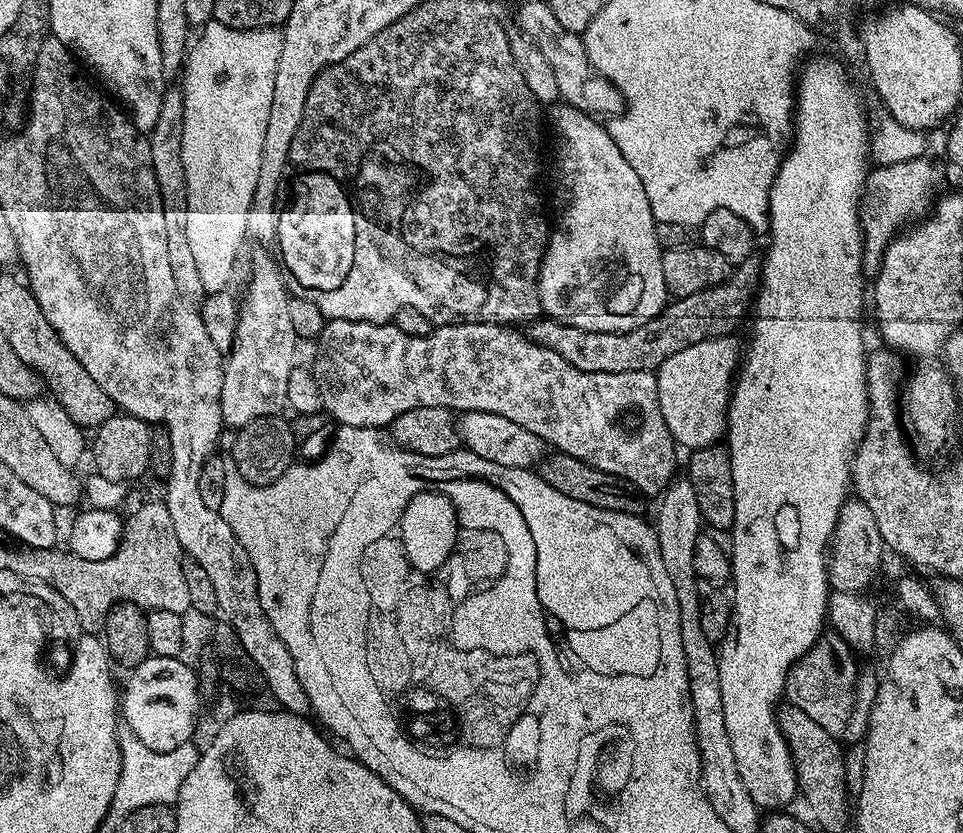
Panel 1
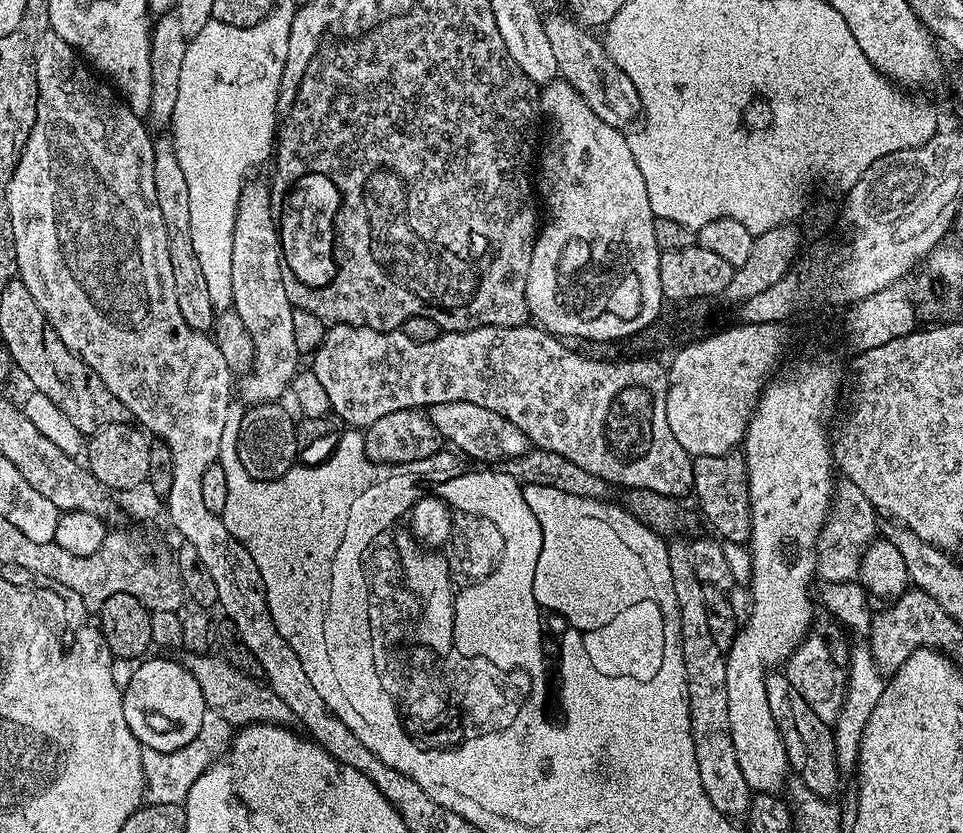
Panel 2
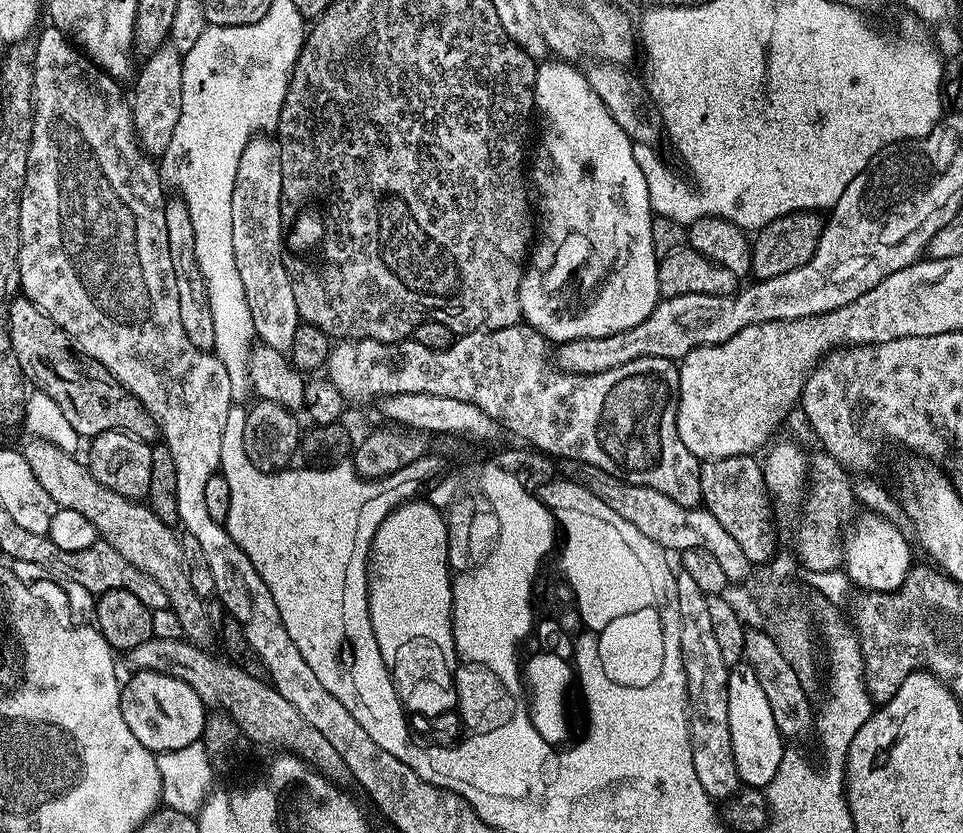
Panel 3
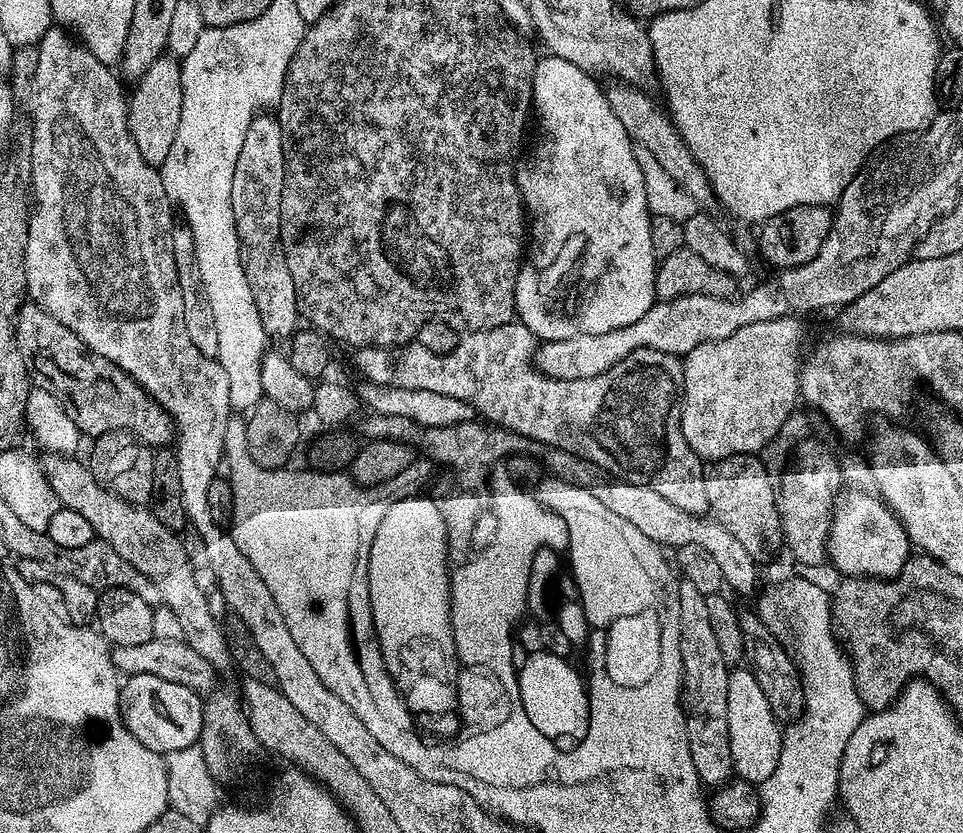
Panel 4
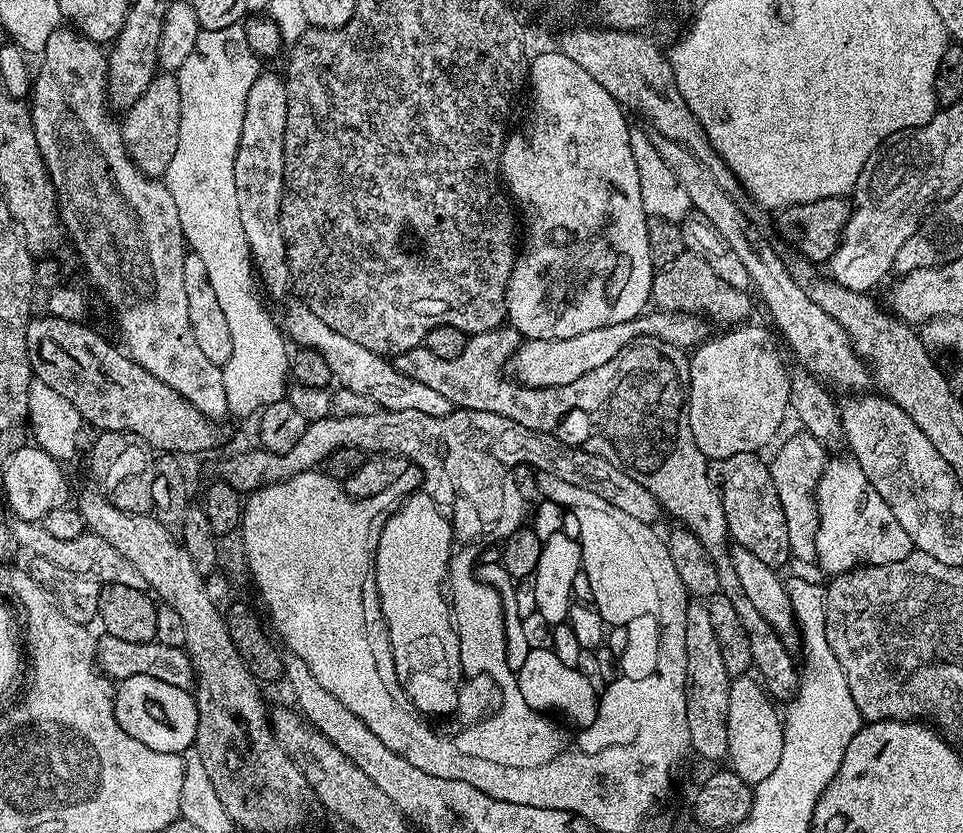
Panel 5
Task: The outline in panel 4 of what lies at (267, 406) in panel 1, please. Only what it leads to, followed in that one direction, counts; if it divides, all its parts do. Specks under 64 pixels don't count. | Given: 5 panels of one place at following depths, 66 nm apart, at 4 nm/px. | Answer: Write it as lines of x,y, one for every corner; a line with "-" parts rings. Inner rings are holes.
257,114
253,116
250,126
246,130
246,138
242,138
242,150
238,150
238,162
234,166
234,182
230,186
230,202
234,210
234,226
240,243
240,257
242,258
242,270
246,270
246,282
250,282
250,294
254,294
254,306
258,306
258,318
262,318
262,326
267,330
269,337
291,337
297,331
298,309
296,307
296,291
294,290
294,278
290,278
290,266
286,266
284,247
280,241
280,203
282,202
282,186
284,185
284,151
282,150
282,130
279,119
275,115

